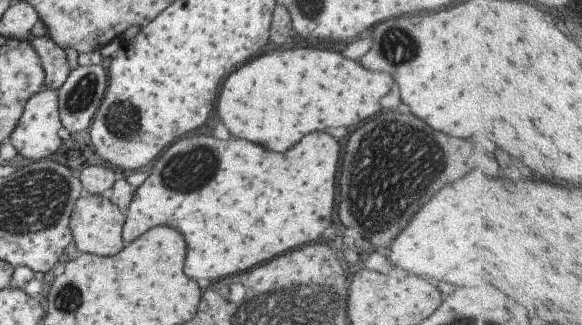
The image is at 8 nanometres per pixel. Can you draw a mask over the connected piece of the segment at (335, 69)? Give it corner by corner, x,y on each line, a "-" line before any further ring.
276,48
252,58
224,80
216,98
216,116
232,136
284,152
308,132
362,122
378,110
378,98
390,88
388,74
368,72
334,50

